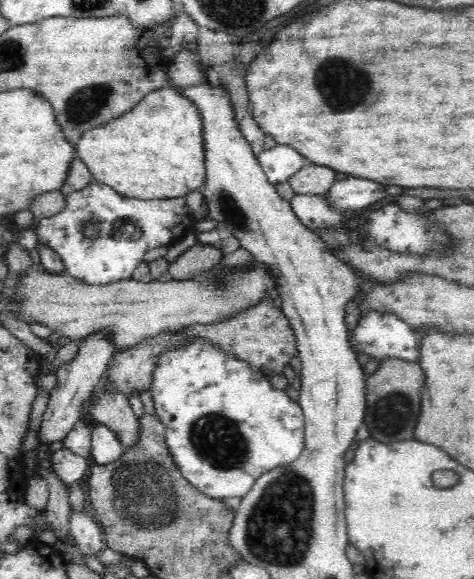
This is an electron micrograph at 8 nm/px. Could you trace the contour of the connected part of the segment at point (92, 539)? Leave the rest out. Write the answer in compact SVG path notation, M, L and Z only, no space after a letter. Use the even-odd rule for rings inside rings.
M71 509L69 517L70 534L77 541L80 551L97 556L97 553L106 546L100 527L86 509L75 511Z

